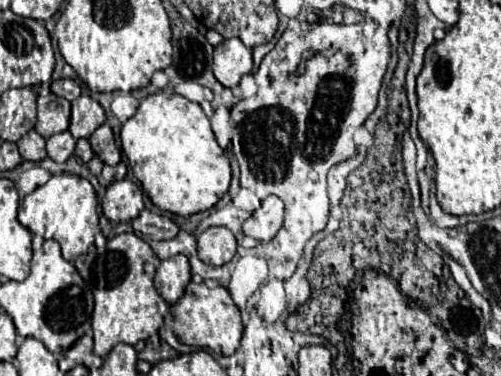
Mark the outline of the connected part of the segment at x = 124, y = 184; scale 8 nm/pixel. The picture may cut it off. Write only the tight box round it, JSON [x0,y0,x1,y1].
[102,178,144,222]

